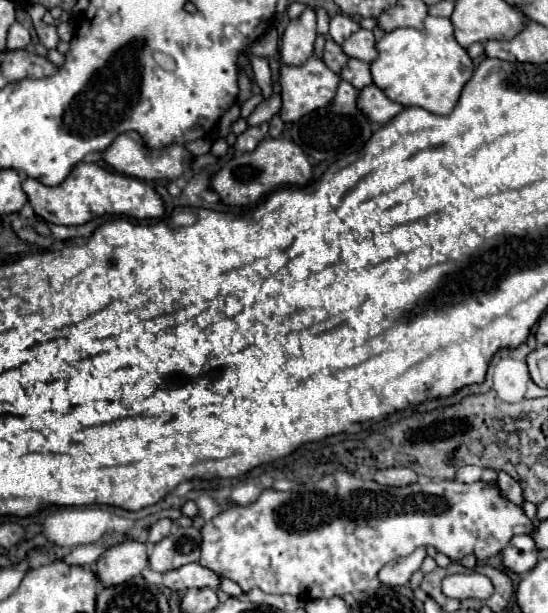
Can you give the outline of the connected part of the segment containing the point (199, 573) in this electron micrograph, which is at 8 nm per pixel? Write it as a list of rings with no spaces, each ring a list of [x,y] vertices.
[[[188,563],[180,569],[164,573],[164,585],[176,591],[186,591],[190,587],[220,589],[220,575],[212,569],[204,569],[200,563]]]

